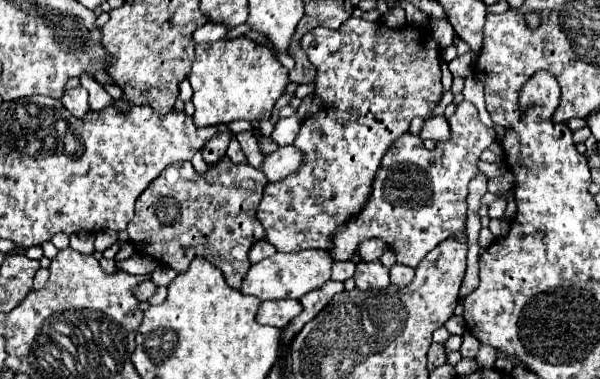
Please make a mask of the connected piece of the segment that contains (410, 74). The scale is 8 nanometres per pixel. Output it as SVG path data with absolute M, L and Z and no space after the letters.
M349 19L336 30L325 27L311 29L303 35L301 47L317 69L315 95L321 99L325 115L311 115L303 119L299 135L293 141L303 155L299 171L277 183L267 183L261 205L257 207L257 219L265 227L267 241L283 253L329 249L335 229L339 229L357 213L357 209L365 205L373 177L389 145L409 131L409 123L415 115L427 117L443 95L439 63L441 47L425 27L405 25L389 29L381 23Z

